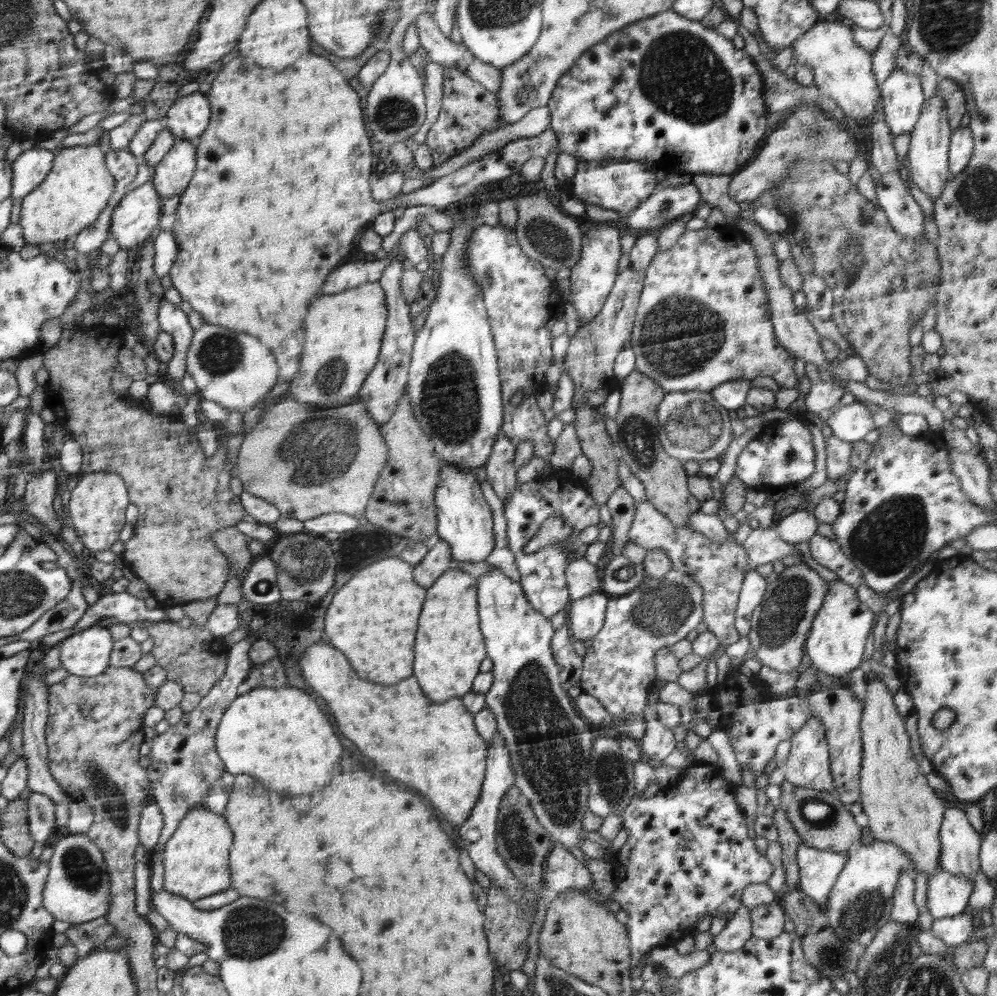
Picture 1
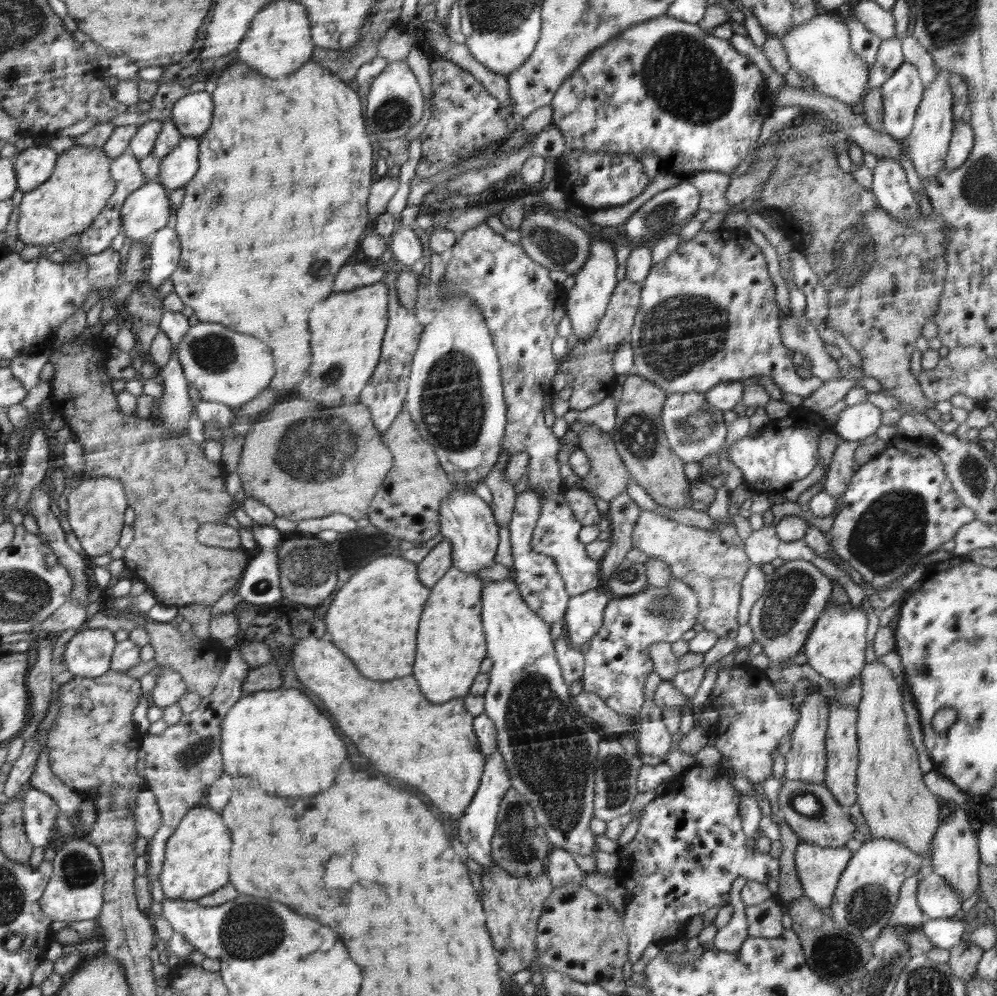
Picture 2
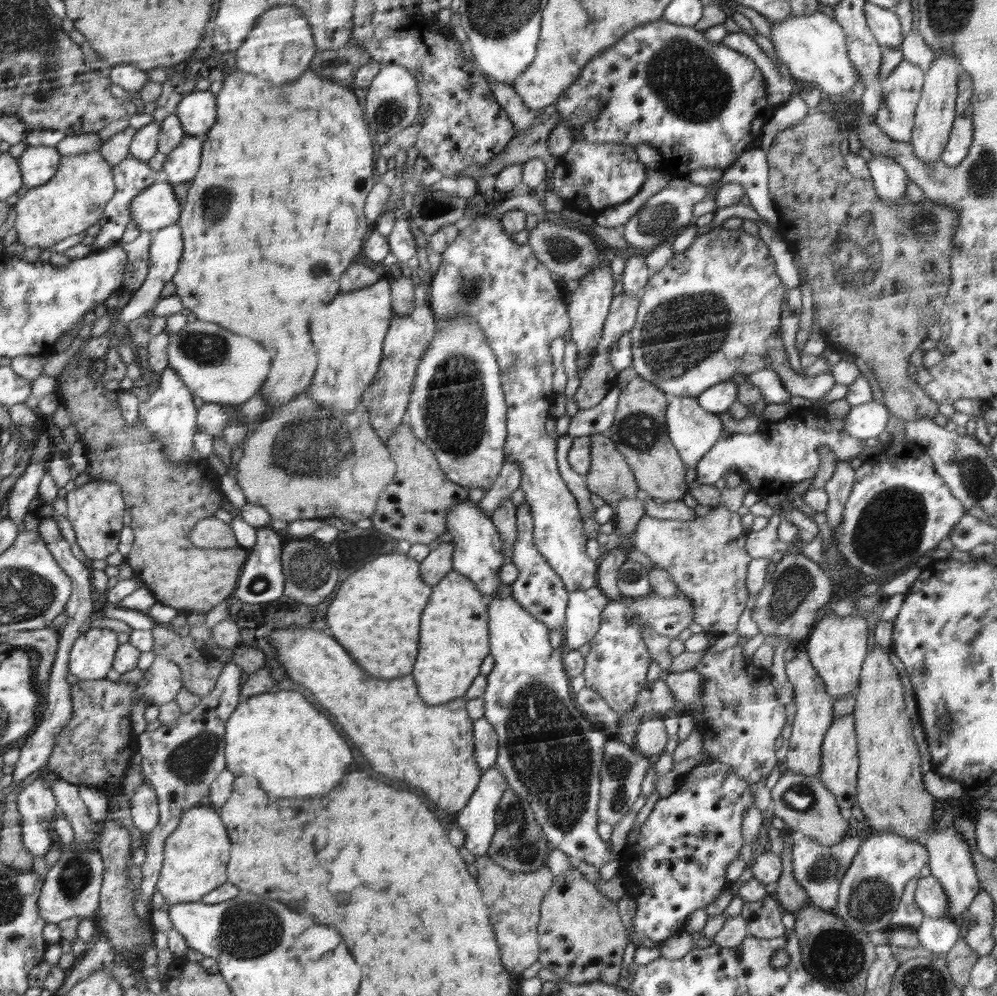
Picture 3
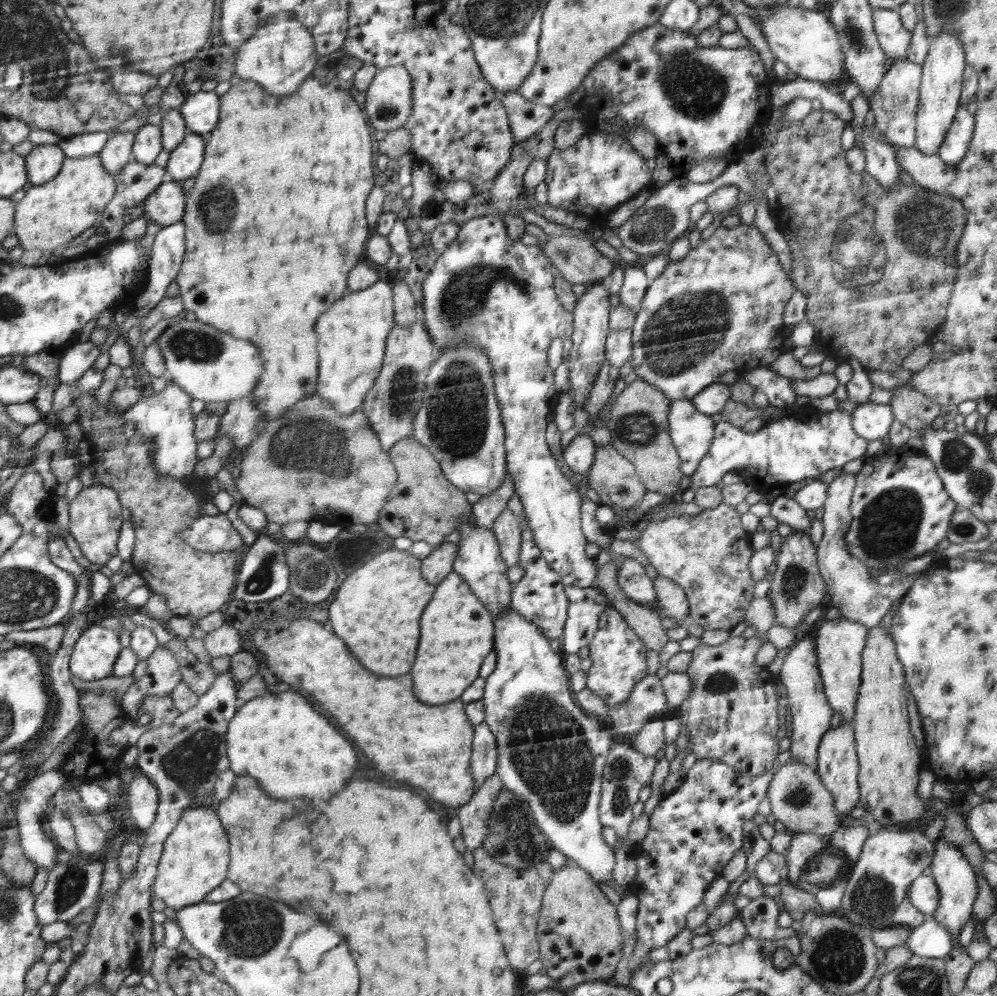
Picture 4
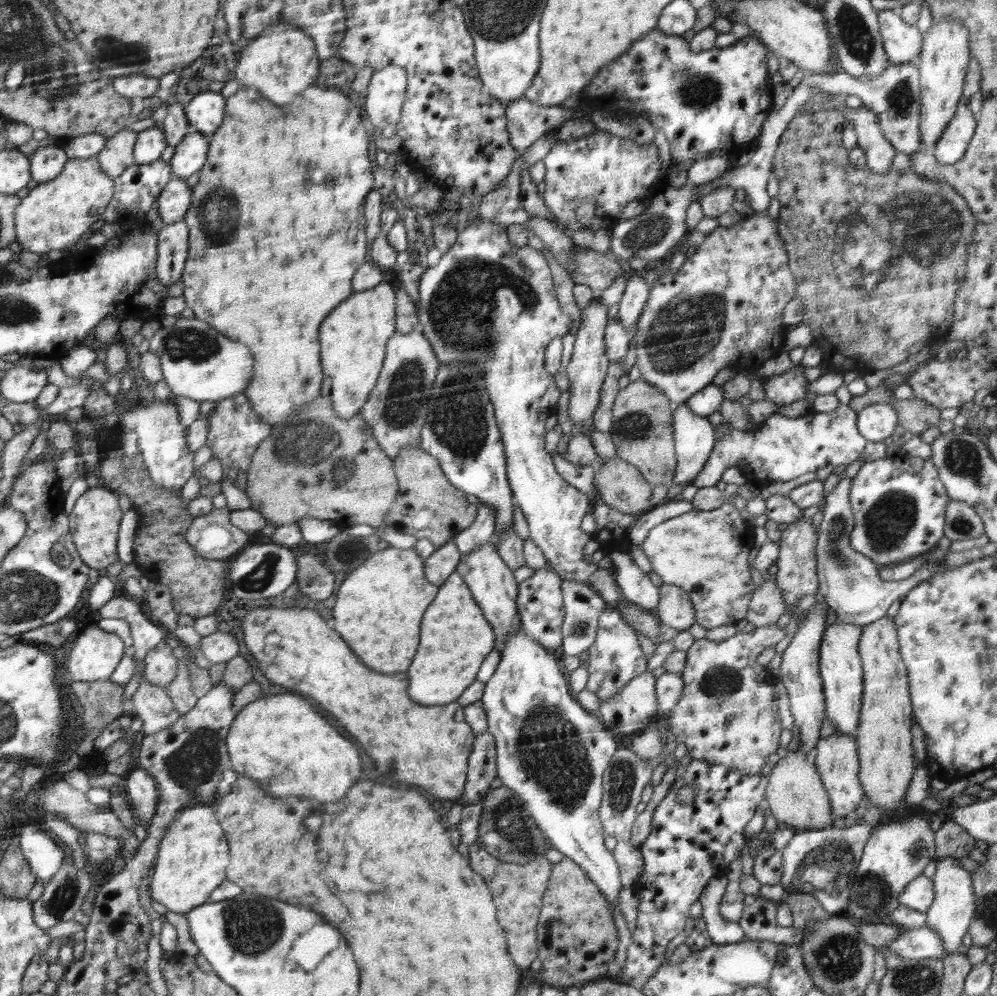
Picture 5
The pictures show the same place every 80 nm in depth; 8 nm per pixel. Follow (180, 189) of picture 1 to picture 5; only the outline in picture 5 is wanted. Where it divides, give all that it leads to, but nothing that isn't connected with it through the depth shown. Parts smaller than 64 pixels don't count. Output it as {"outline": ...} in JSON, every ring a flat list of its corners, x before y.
{"outline":[[201,132,187,134,174,148,170,160,171,173,174,177,187,179,204,166,209,152,209,137]]}

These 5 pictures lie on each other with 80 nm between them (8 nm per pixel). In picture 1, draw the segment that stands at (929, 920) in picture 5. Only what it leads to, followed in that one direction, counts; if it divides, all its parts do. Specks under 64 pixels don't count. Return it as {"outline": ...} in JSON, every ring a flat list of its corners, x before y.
{"outline":[[957,807,946,809,940,838,940,870,974,881,978,874,980,836,970,826,964,810]]}

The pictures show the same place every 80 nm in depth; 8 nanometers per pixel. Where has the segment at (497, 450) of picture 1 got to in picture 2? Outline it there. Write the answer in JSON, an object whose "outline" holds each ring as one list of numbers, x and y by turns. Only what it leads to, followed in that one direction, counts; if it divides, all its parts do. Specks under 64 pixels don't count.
{"outline":[[500,451,496,464,490,469,488,476,483,480,488,488,490,488,493,502,492,510,496,516,496,522,508,526,513,508,516,502,517,493,514,485,506,478,505,470,507,462,511,456,504,451]]}

